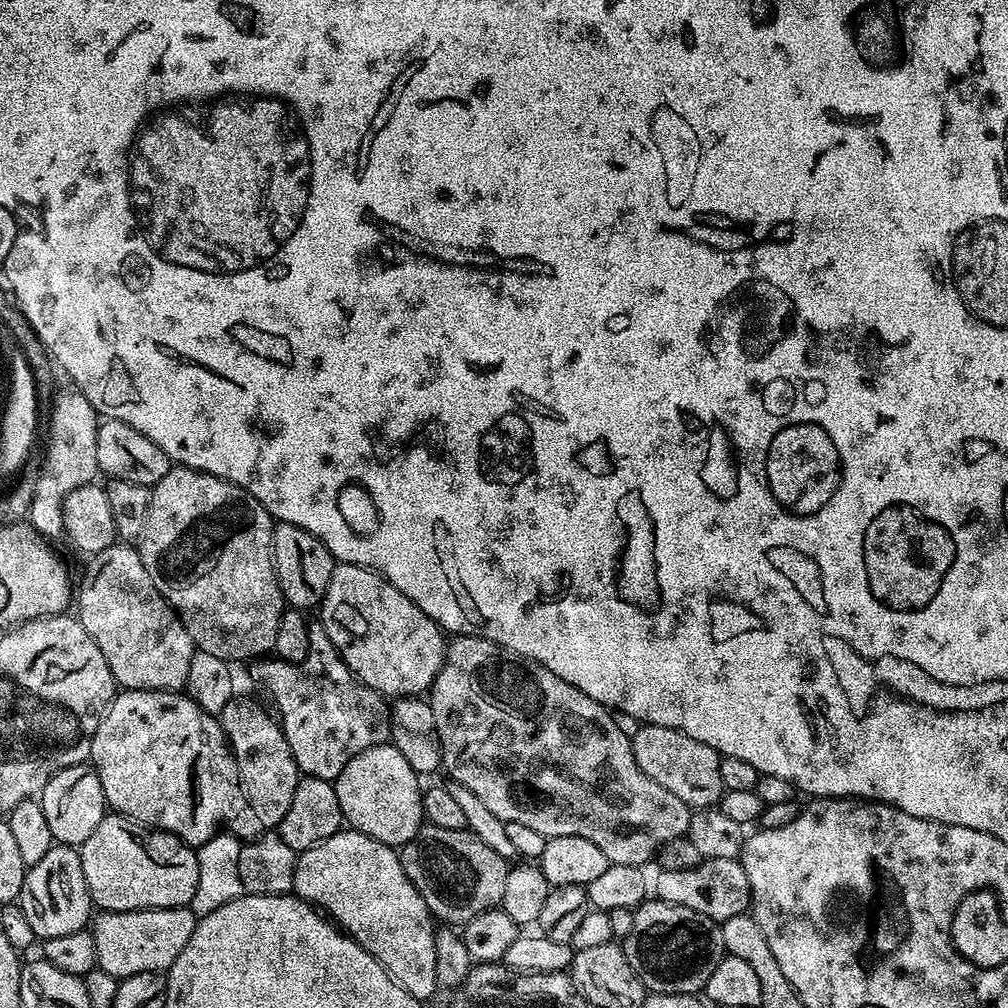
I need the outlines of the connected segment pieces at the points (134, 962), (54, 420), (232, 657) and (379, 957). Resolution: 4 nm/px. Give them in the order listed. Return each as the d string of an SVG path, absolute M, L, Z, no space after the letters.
M191 907L101 911L90 924L97 965L106 970L106 974L114 974L118 978L143 972L164 972L175 962L178 954L182 954L197 923L198 917Z
M75 386L67 387L61 387L57 391L50 405L52 417L48 420L48 449L44 452L44 462L39 465L41 474L38 482L36 482L36 490L28 515L28 520L32 527L48 540L63 537L64 519L62 518L61 507L64 504L66 494L77 489L78 486L93 483L100 472L100 467L98 466L98 426L100 425L100 420L98 419L98 414L94 410L94 406L90 406L86 394L82 394L80 389Z
M173 466L160 481L151 485L150 491L152 497L150 498L150 506L144 523L144 534L138 541L142 566L146 566L146 574L150 574L150 582L154 582L154 586L162 594L164 601L180 616L182 626L186 626L193 645L199 651L214 654L218 658L229 662L235 662L235 660L252 662L257 658L267 657L264 655L267 652L268 654L271 653L275 646L275 635L278 634L279 622L286 609L286 601L284 592L280 588L280 583L276 577L276 563L272 560L274 517L264 508L264 501L254 498L254 494L250 494L242 486L238 486L234 482L223 480L214 474L195 472L192 468L183 466Z
M339 830L333 836L320 840L312 848L307 848L305 852L297 855L292 892L300 899L307 900L309 904L327 913L414 998L428 1002L431 1001L432 995L437 995L437 925L434 923L434 917L429 912L422 894L418 894L410 878L406 878L402 870L400 853L393 845L383 844L355 830Z

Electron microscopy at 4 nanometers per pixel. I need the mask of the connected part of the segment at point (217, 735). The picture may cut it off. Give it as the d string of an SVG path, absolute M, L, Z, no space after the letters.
M117 691L92 736L90 763L102 782L104 803L113 813L127 816L138 824L151 826L185 840L187 844L204 844L227 825L244 803L238 784L238 766L222 734L220 721L202 710L183 691Z

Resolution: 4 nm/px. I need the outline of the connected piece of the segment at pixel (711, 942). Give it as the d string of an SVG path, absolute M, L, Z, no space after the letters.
M661 900L650 904L634 912L634 926L622 940L626 962L642 978L649 993L683 996L699 993L710 974L714 974L714 966L726 955L720 924L711 916L674 902Z

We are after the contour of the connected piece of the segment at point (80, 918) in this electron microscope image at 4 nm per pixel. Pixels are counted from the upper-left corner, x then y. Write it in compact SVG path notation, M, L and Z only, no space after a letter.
M53 843L36 861L27 865L20 899L22 914L41 941L62 938L62 934L83 932L94 916L92 896L86 886L86 874L82 874L80 853L73 845Z

